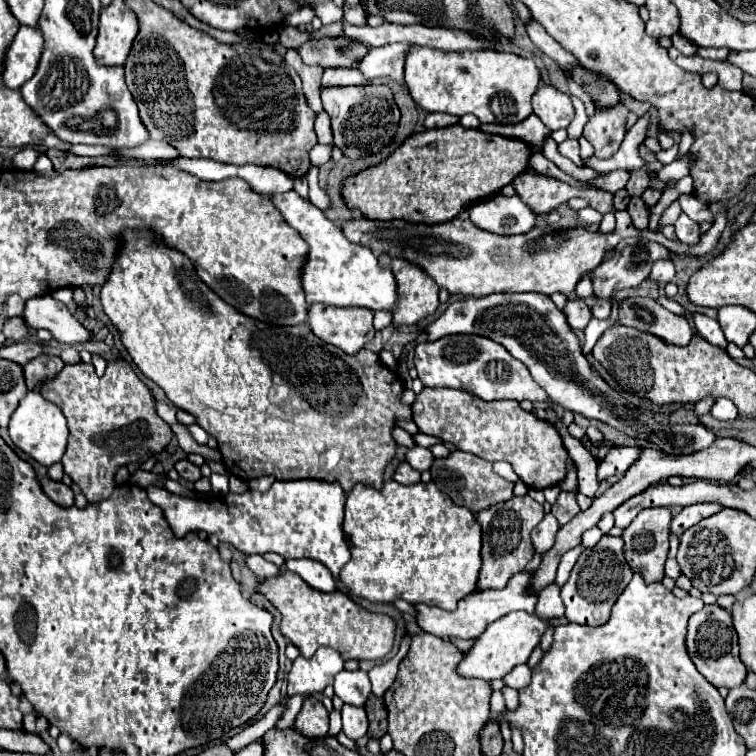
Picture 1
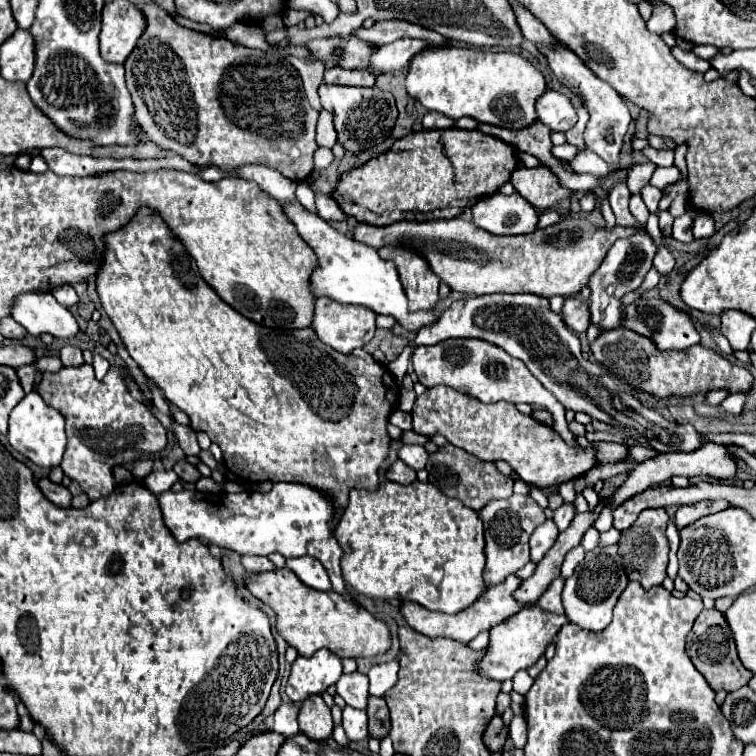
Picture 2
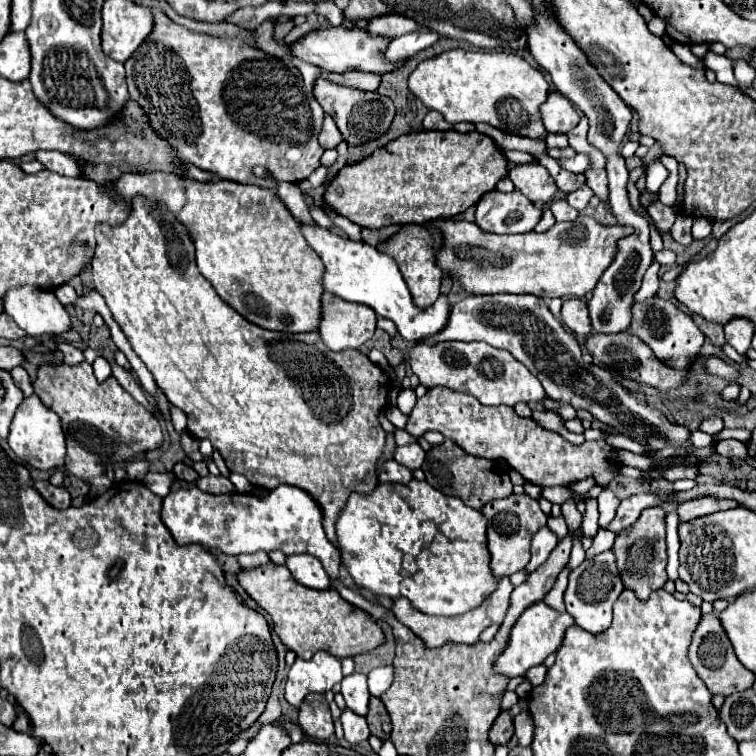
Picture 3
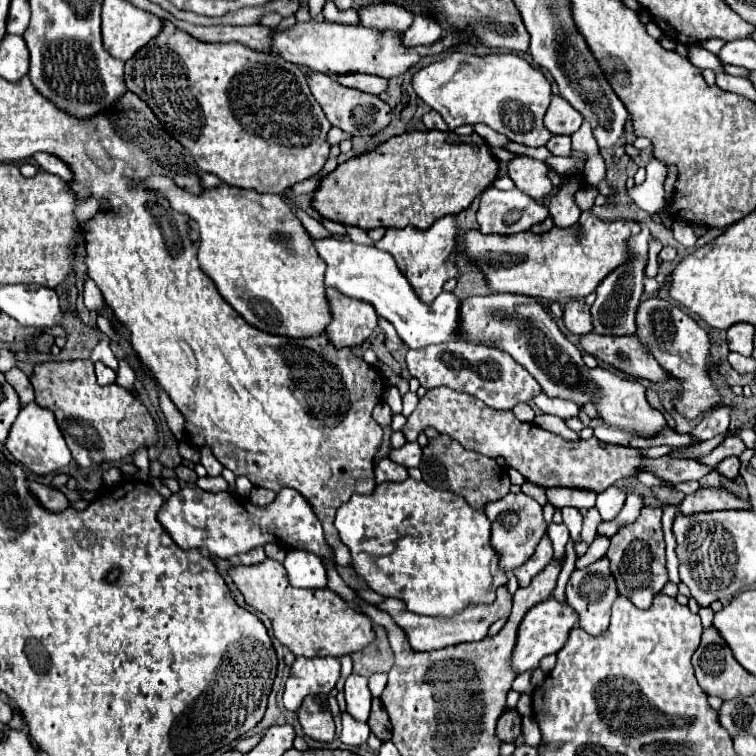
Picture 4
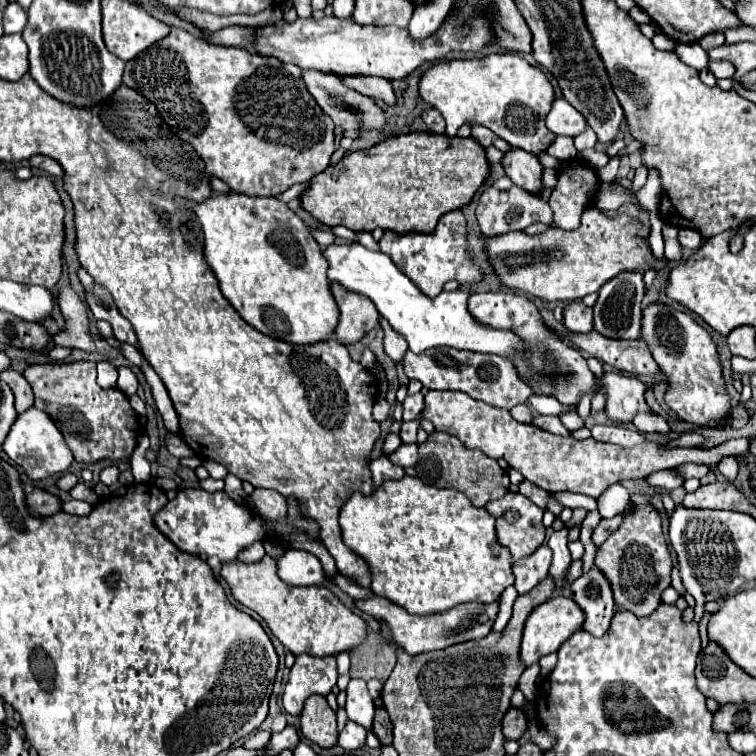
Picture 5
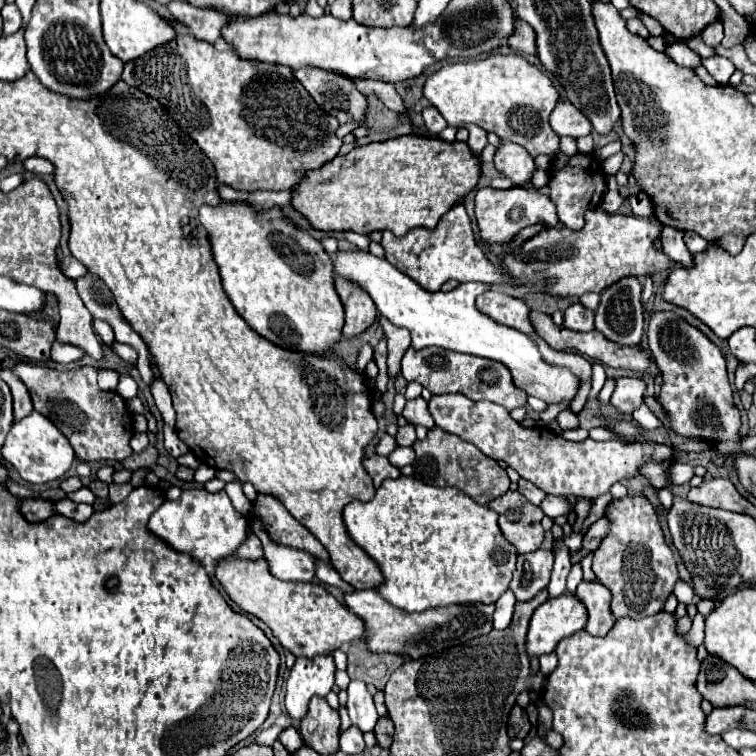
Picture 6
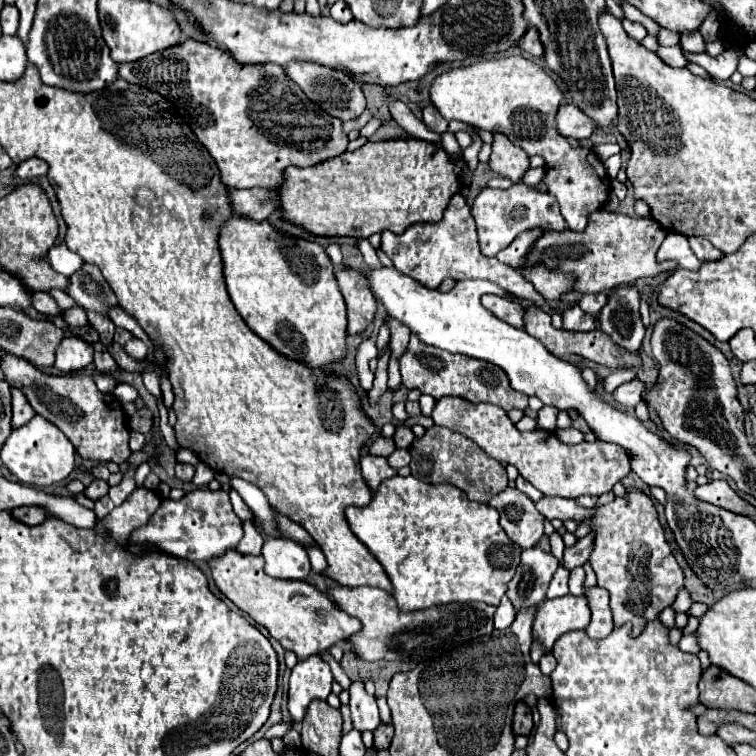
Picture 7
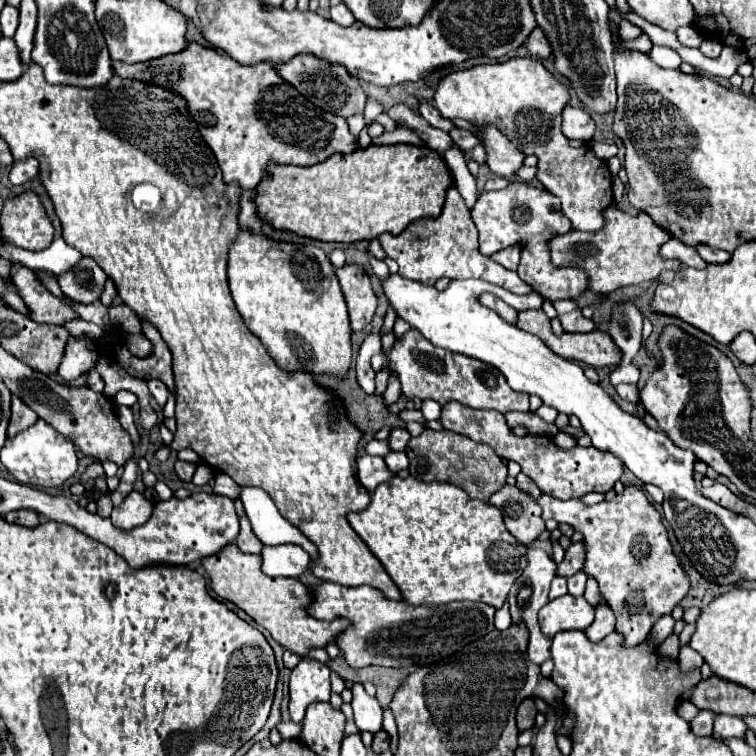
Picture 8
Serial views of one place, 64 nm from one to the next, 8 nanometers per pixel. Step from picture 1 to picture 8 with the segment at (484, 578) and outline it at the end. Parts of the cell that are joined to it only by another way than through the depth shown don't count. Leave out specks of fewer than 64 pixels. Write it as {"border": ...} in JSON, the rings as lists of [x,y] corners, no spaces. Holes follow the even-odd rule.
{"border":[[[504,486],[490,496],[490,502],[502,510],[506,528],[522,544],[530,544],[544,530],[542,508],[536,500],[516,486]]]}

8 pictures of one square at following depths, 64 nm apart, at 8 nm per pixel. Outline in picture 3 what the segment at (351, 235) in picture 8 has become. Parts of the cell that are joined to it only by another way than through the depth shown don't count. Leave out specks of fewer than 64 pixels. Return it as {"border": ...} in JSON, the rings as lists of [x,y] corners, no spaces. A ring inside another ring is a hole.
{"border":[[[424,130],[398,136],[368,158],[348,164],[324,190],[324,206],[362,228],[428,224],[474,206],[508,174],[502,150],[484,134]]]}

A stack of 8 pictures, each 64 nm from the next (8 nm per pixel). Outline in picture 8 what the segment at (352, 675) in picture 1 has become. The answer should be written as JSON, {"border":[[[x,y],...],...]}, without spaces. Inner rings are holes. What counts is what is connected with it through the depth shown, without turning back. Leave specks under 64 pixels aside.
{"border":[[[354,684],[352,688],[352,708],[354,708],[354,722],[360,730],[368,730],[372,734],[382,730],[382,720],[384,720],[384,710],[380,708],[378,700],[368,696],[364,692],[362,684]]]}

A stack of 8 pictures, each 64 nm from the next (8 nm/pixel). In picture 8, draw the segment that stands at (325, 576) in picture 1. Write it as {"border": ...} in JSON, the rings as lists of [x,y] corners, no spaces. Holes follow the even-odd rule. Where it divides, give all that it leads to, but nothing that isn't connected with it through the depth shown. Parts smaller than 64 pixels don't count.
{"border":[[[280,544],[272,548],[262,548],[262,572],[268,576],[298,578],[308,570],[310,556],[296,544]]]}

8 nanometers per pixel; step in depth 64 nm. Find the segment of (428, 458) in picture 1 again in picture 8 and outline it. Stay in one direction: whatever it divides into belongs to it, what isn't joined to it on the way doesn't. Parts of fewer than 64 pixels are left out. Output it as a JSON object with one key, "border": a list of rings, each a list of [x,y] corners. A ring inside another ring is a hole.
{"border":[[[388,452],[384,456],[384,460],[386,460],[386,466],[392,474],[396,474],[408,466],[408,458],[404,456],[404,452]]]}

